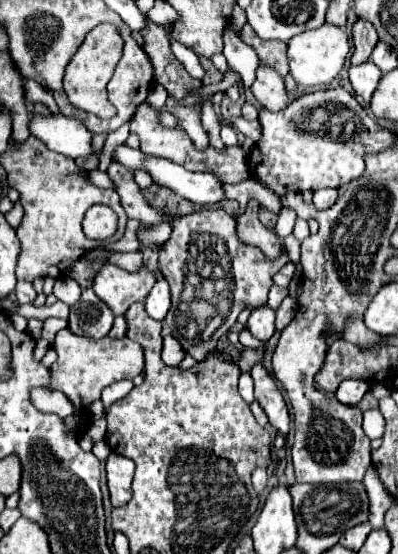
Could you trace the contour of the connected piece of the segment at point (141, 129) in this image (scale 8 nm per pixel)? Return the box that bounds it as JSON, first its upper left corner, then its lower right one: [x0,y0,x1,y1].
[129,103,251,183]

